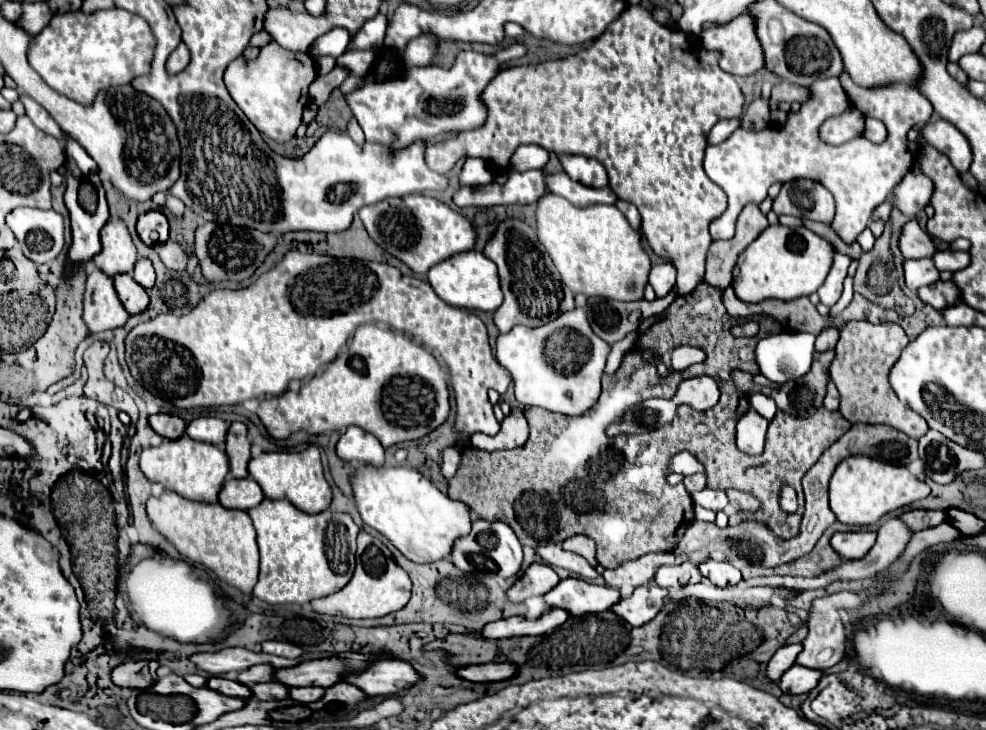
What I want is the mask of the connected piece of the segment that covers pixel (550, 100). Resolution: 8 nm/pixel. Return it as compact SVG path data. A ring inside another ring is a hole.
M628 5L626 10L622 12L618 20L614 24L610 24L606 29L606 34L598 40L594 40L594 44L574 56L568 56L564 60L550 60L550 62L542 62L536 66L514 66L514 68L504 68L498 72L498 76L486 86L482 100L488 106L488 120L482 128L476 130L468 130L468 132L460 132L456 136L450 136L446 142L442 144L432 144L426 148L426 164L434 170L434 172L442 172L446 174L462 156L478 156L482 160L486 160L490 166L496 166L498 170L506 170L508 168L508 160L514 154L514 150L520 144L536 144L546 148L548 152L554 154L582 154L586 158L594 158L598 160L606 172L608 172L608 186L612 188L612 192L618 196L618 200L626 200L632 202L640 216L642 216L642 232L650 244L650 248L654 250L656 256L664 258L666 262L674 264L678 278L676 278L676 286L674 292L678 292L678 296L686 296L690 294L702 280L704 280L704 264L706 264L706 254L708 248L712 244L710 238L710 224L722 216L726 212L726 194L720 186L716 186L704 172L702 162L704 162L704 150L708 146L708 132L712 130L712 126L724 118L738 118L742 116L744 103L746 98L740 90L737 83L734 82L730 74L723 72L718 68L718 54L716 52L706 52L704 46L700 44L698 36L688 36L682 30L672 30L666 28L662 24L658 24L648 11L644 10L640 5Z

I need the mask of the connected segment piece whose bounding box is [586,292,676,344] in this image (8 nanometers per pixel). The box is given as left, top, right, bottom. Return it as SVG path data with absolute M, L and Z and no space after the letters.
M670 292L664 298L656 298L654 302L648 300L636 300L636 302L618 302L618 300L606 300L606 298L588 298L588 320L592 330L606 340L608 344L614 344L622 340L628 332L634 332L640 324L640 318L654 316L666 310L666 306L672 304L676 298L674 292Z

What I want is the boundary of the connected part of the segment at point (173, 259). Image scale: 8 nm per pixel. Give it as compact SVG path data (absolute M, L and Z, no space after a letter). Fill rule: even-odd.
M172 240L162 242L156 246L156 250L158 250L162 262L166 264L166 268L170 268L170 270L184 270L186 268L188 256L184 254L184 250L176 242L172 242Z

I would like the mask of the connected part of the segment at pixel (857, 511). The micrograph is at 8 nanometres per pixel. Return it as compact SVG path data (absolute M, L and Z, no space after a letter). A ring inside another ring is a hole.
M850 456L838 464L830 480L830 510L842 524L868 526L878 522L884 514L922 500L930 488L912 476L904 466L892 466L868 456Z

